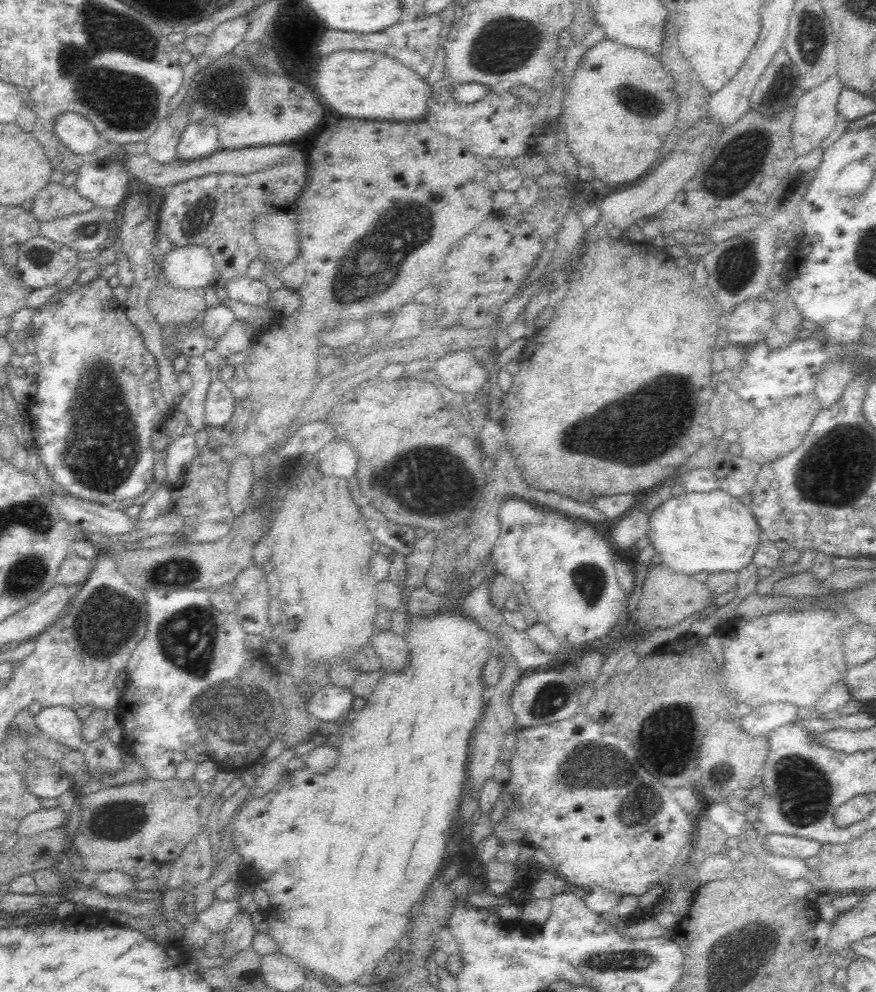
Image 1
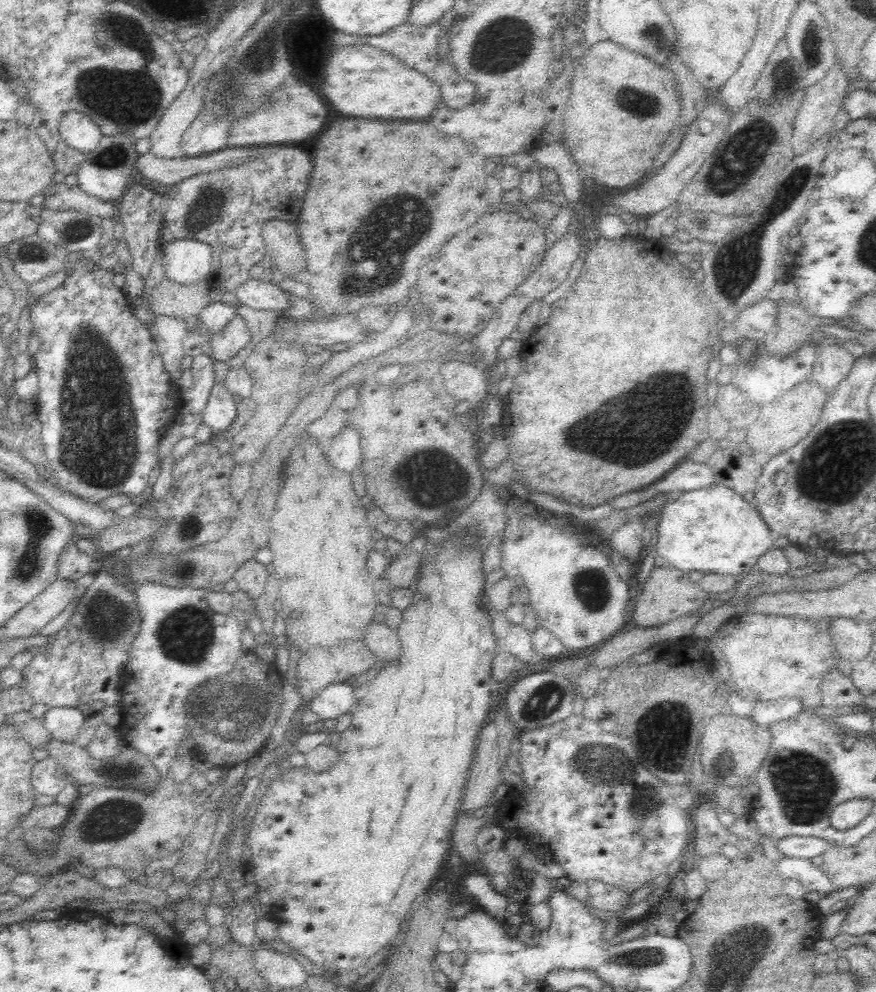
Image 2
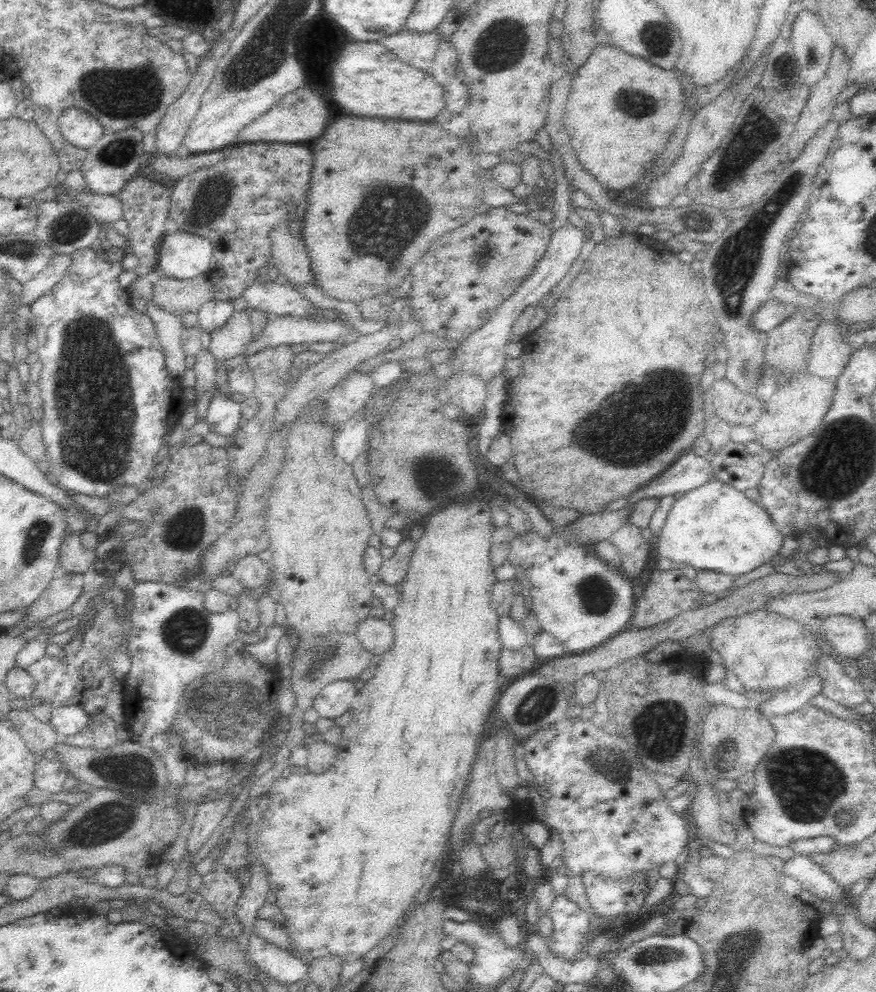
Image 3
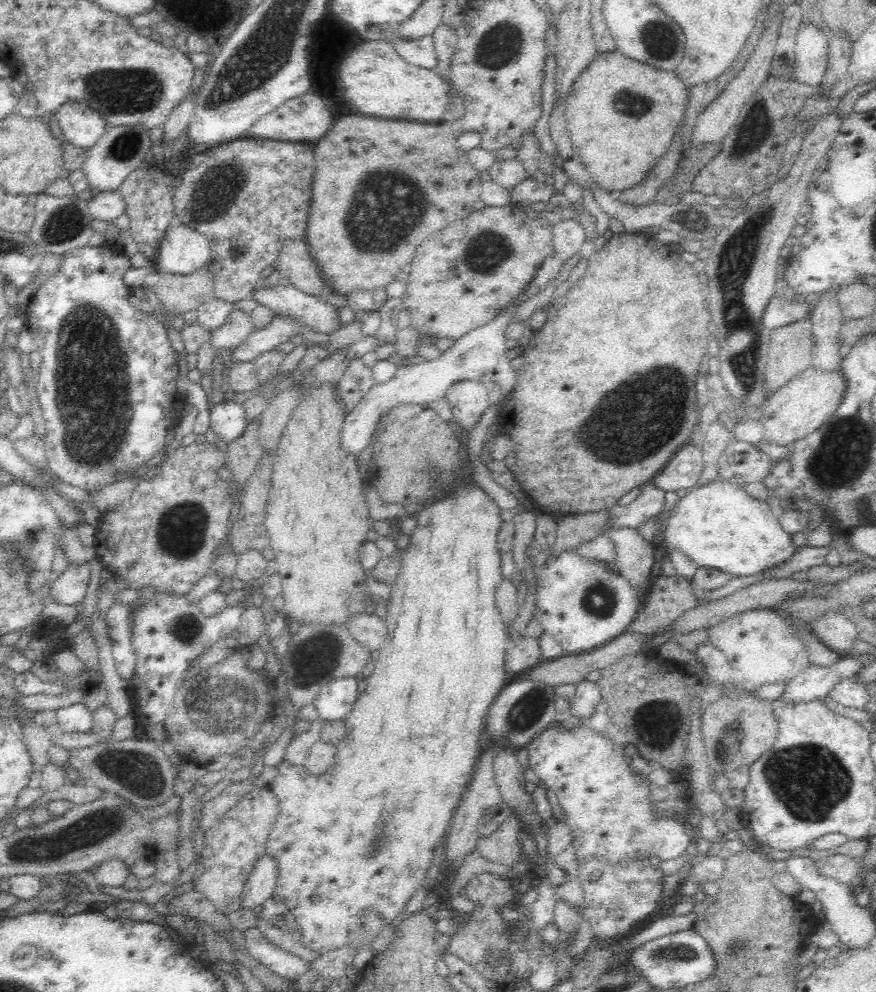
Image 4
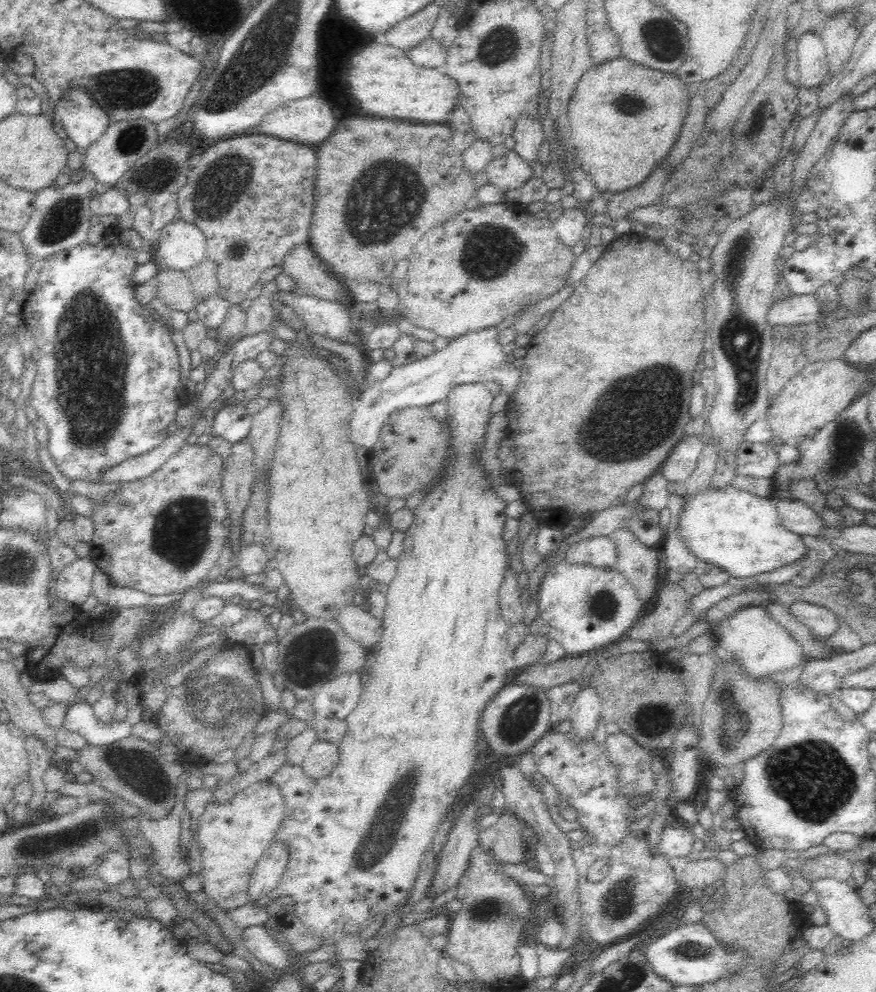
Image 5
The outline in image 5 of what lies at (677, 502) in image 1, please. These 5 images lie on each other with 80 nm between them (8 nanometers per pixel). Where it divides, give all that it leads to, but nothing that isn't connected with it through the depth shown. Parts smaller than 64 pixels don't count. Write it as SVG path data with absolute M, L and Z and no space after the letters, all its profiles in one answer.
M731 484L718 488L709 486L694 496L685 496L677 530L698 562L716 564L738 578L790 564L802 558L807 550L800 535L785 530L780 524L771 497L758 497Z

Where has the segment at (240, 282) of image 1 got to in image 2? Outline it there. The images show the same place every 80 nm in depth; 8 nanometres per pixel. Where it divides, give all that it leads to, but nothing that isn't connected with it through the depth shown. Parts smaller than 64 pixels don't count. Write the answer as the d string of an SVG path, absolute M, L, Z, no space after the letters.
M264 277L260 280L249 279L239 285L232 293L238 303L259 310L274 310L280 313L290 306L290 293L284 292L279 286L270 283Z

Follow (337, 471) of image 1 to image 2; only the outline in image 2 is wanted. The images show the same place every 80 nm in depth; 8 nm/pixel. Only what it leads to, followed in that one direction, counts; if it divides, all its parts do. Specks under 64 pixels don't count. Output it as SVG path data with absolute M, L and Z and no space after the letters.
M344 428L326 448L330 466L342 472L354 472L360 466L360 440L356 428Z

